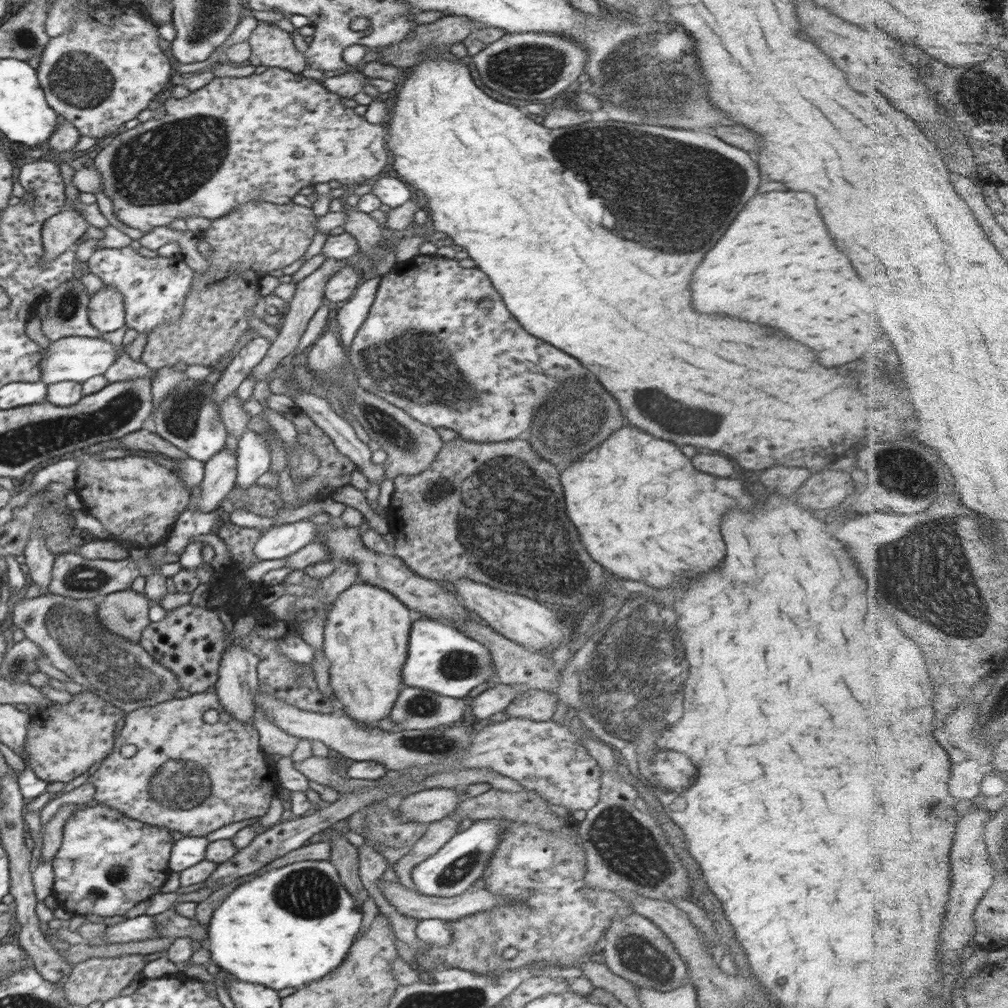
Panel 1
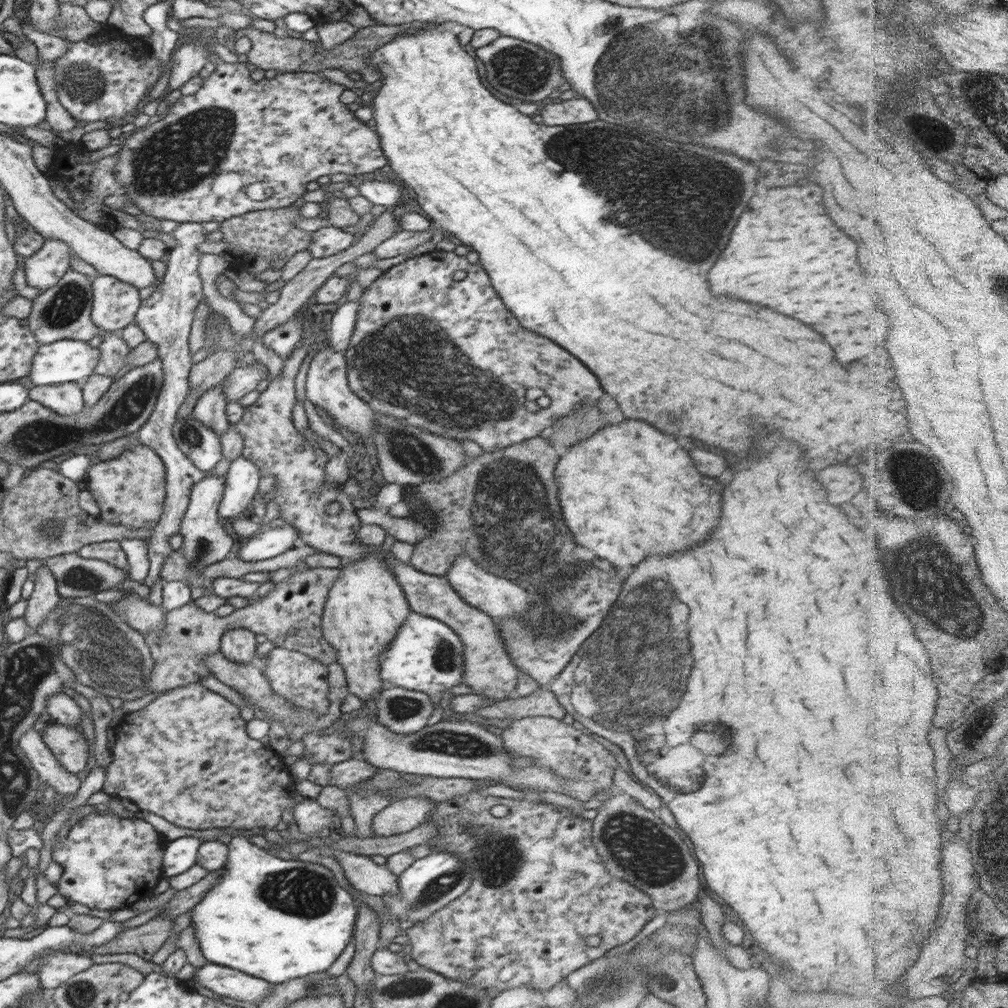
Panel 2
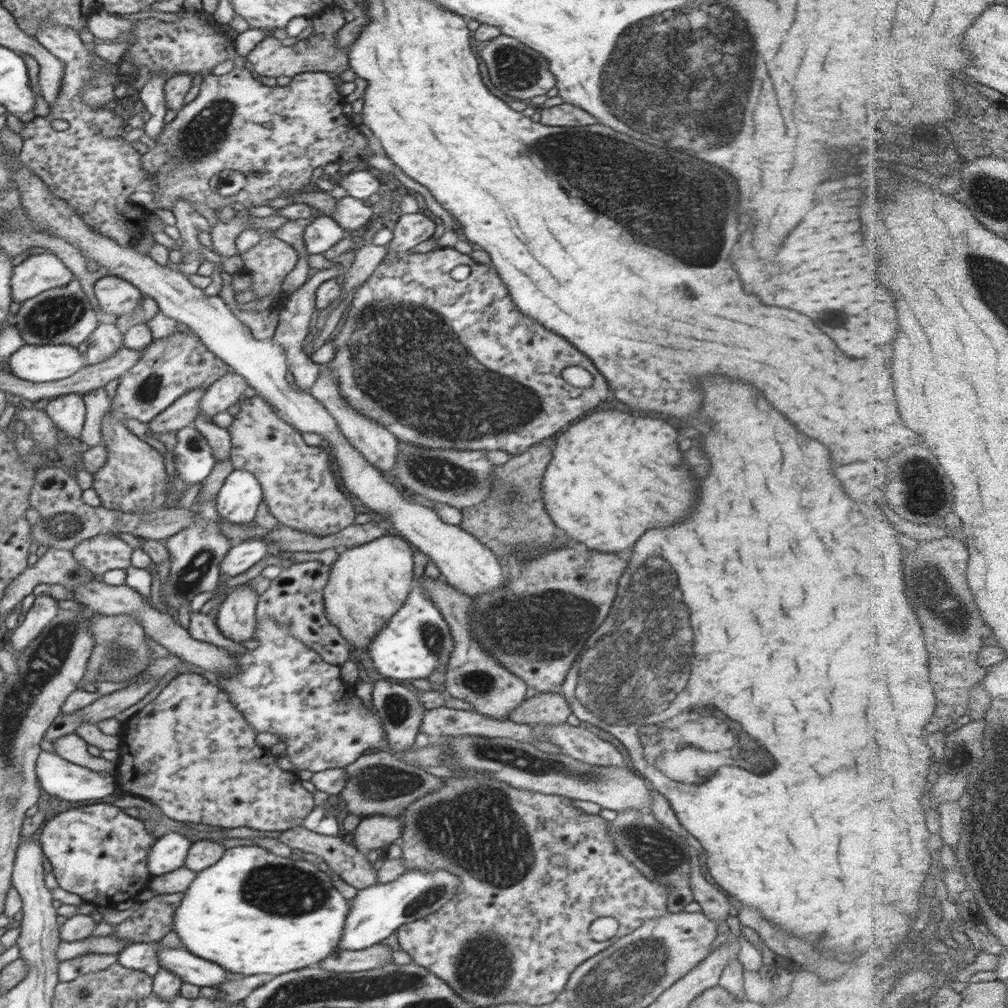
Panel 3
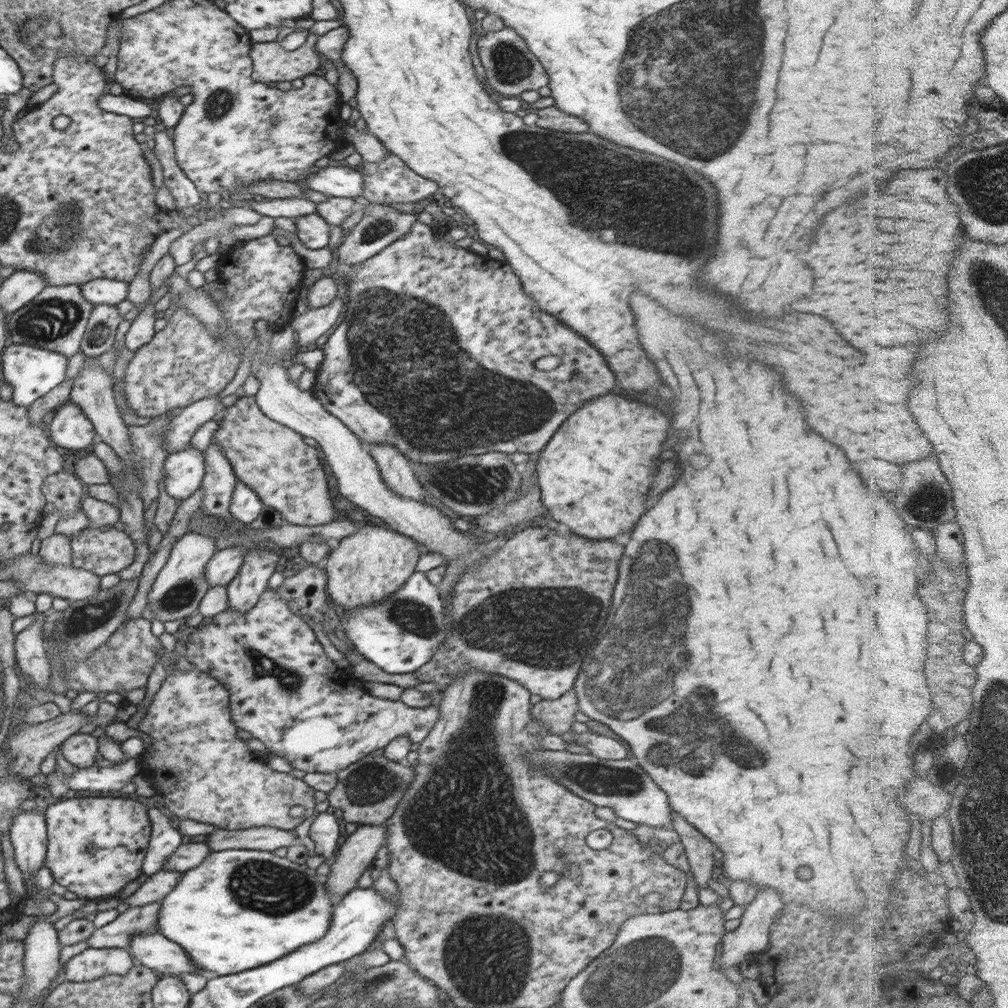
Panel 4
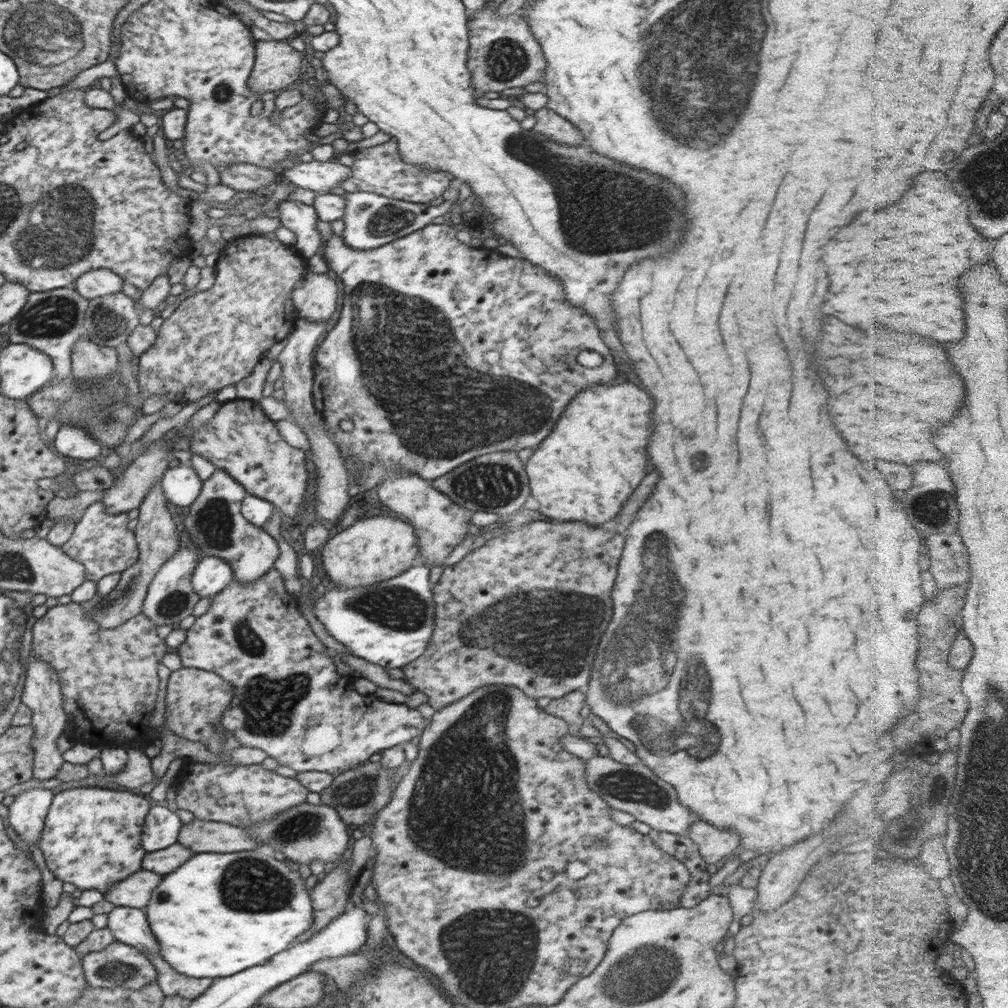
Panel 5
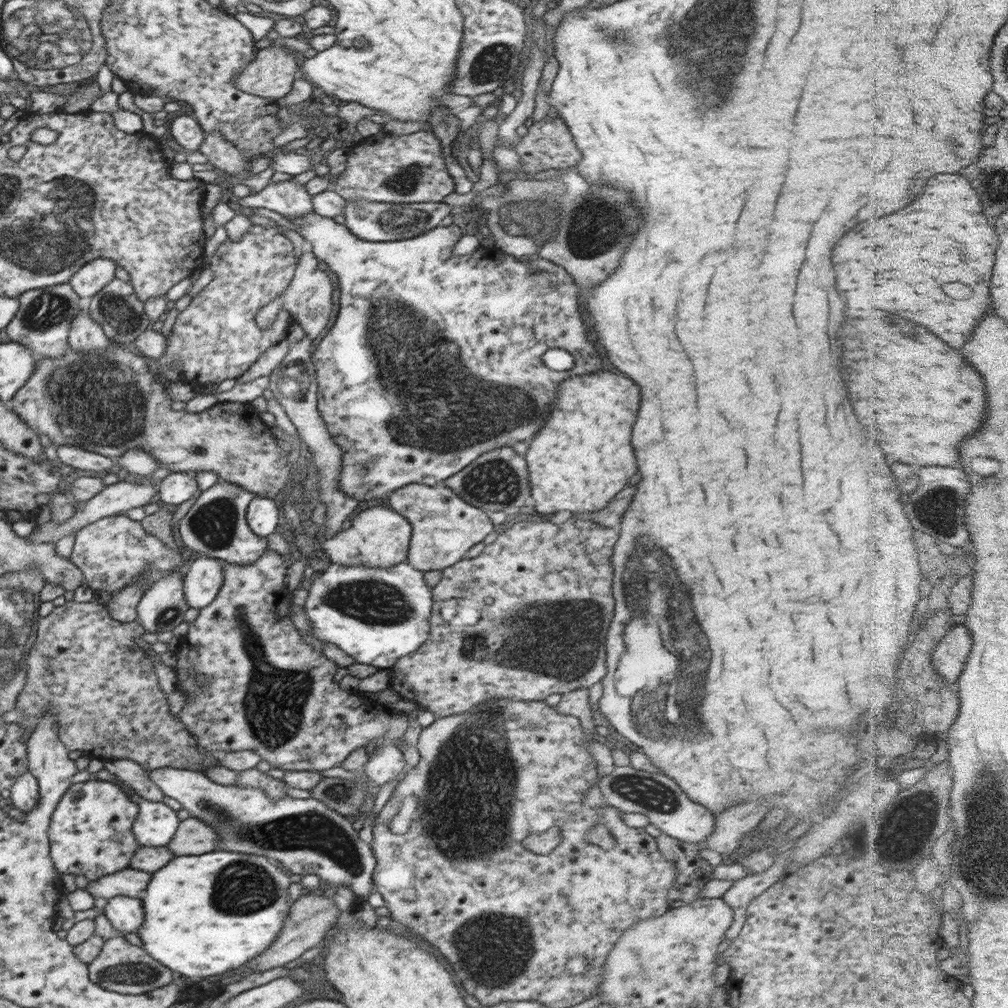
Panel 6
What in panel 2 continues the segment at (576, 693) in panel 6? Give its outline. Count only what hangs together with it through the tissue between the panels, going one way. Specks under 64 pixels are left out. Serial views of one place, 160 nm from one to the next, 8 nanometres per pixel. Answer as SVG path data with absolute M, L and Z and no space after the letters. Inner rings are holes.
M541 689L525 697L515 695L495 704L479 708L474 712L486 719L522 719L522 717L552 717L561 720L567 713L565 708L558 702L556 695L550 691Z

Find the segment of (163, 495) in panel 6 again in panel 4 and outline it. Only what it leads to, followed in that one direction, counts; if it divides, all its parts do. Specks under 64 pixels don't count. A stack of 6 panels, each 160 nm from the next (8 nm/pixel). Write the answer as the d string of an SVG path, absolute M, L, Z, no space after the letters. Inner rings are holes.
M189 443L166 457L165 489L169 496L181 502L201 488L206 470L203 455Z

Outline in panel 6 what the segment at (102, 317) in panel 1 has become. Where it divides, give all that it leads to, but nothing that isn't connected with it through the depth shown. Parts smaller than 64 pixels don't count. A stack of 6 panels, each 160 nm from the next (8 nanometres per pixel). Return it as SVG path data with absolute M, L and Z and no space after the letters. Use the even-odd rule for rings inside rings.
M98 258L88 262L70 278L69 284L80 298L94 297L115 277L116 262Z

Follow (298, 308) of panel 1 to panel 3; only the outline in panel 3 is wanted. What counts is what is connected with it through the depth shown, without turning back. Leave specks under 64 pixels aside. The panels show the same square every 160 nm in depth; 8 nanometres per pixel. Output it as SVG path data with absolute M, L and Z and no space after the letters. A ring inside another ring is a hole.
M231 371L218 378L200 401L200 413L211 417L219 412L226 411L244 398L244 391L248 389L247 383L238 373Z

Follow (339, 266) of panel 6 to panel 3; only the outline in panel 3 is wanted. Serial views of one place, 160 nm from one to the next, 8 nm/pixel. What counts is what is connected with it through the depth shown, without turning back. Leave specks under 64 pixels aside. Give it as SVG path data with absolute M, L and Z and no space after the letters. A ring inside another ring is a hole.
M423 213L402 214L393 229L393 240L386 249L386 258L354 294L347 320L334 339L336 346L334 358L326 363L326 369L334 373L334 378L338 380L336 384L338 384L338 390L340 390L342 398L346 400L346 404L350 404L351 407L355 408L355 411L361 412L364 416L378 421L392 432L398 440L414 443L416 446L446 450L504 450L504 452L513 455L520 454L527 451L532 445L541 443L544 438L552 436L560 428L564 428L568 422L576 420L581 415L597 410L598 404L605 400L609 391L609 386L606 384L606 379L600 375L600 370L593 365L590 358L572 346L563 336L554 334L551 330L538 324L533 318L522 315L518 311L518 307L514 305L514 300L511 299L508 289L500 279L500 275L494 271L494 267L489 264L476 263L468 254L461 254L454 248L442 247L426 252L426 254L410 254L410 249L430 239L435 229L435 222ZM460 264L469 266L472 272L465 280L453 280L451 272ZM408 356L412 356L412 366L400 366L400 362L404 362ZM440 358L452 358L452 360L446 360L452 366L440 366L440 364L444 364L444 360L440 362ZM568 366L580 366L580 368L588 370L594 378L592 386L590 388L578 388L564 382L560 372Z

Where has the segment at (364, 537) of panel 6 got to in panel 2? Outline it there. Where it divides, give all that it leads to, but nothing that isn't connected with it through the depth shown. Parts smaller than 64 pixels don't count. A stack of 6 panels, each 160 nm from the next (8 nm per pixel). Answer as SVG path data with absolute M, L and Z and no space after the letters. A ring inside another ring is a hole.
M387 532L384 542L376 547L375 552L369 552L360 560L345 561L340 576L328 593L321 618L324 638L337 654L335 662L343 668L348 692L360 697L362 702L376 700L377 695L386 685L381 677L381 654L390 646L398 629L411 612L404 591L385 560L388 555L392 555L390 548L395 541L396 538Z

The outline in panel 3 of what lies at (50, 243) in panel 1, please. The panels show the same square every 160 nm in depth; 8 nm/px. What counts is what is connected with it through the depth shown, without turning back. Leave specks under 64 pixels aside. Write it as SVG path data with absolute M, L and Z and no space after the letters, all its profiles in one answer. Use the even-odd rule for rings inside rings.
M52 252L18 260L12 272L12 301L22 304L52 288L64 287L76 277Z

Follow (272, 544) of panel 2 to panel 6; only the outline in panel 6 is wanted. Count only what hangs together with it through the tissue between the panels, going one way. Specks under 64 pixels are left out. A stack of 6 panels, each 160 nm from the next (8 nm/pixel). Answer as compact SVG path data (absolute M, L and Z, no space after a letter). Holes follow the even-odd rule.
M200 556L183 577L186 602L192 608L208 606L223 585L223 562Z

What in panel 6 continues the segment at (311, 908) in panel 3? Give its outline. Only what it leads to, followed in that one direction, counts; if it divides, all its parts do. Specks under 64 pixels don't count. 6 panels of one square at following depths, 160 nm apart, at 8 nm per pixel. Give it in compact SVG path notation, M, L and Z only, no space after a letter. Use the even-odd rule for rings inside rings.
M207 852L178 856L152 874L144 896L144 924L137 932L143 949L175 975L190 979L218 976L245 966L262 954L281 934L289 915L290 874L264 856L239 852Z

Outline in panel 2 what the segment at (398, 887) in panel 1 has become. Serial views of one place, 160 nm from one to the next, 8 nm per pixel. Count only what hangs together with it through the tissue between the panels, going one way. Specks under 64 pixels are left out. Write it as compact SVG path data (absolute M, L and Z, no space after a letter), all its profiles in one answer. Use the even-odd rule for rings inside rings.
M335 847L333 850L333 858L344 869L345 878L357 891L381 897L399 892L397 876L384 865L376 865L368 856L356 856Z

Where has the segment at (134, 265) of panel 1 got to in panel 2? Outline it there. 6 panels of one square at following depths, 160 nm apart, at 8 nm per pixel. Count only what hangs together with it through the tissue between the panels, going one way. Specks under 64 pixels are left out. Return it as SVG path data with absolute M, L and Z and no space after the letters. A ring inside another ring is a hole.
M180 222L178 227L170 233L174 239L176 239L177 245L170 250L171 258L166 262L166 273L162 279L160 289L142 300L136 316L134 316L134 323L140 327L140 330L144 332L148 342L154 343L157 346L159 359L163 362L163 376L164 382L162 382L162 390L160 390L160 396L158 396L158 402L152 411L152 414L148 417L148 420L137 430L135 433L139 438L142 445L152 449L161 459L165 466L166 471L166 498L162 516L157 522L157 526L154 528L154 534L152 538L147 540L147 551L149 554L149 571L147 577L143 580L143 584L151 587L159 578L161 578L161 568L164 564L164 560L172 554L172 547L170 547L170 537L176 535L180 529L180 524L184 518L187 506L189 503L189 496L191 495L192 487L200 482L204 478L204 471L200 470L179 448L172 432L173 424L175 423L176 414L178 414L178 408L183 404L183 401L188 395L188 380L189 372L192 364L192 357L190 357L190 347L188 347L188 335L190 335L191 326L193 323L193 315L200 304L200 301L204 299L202 289L202 279L198 273L200 264L200 258L202 253L197 250L197 245L205 242L206 232L200 223Z

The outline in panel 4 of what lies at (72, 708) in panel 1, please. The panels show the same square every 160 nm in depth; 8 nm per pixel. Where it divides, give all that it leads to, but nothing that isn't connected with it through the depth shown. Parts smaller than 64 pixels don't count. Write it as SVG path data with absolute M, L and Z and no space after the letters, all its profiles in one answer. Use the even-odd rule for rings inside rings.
M74 734L62 742L64 758L76 768L94 767L99 752L97 738L91 734Z

